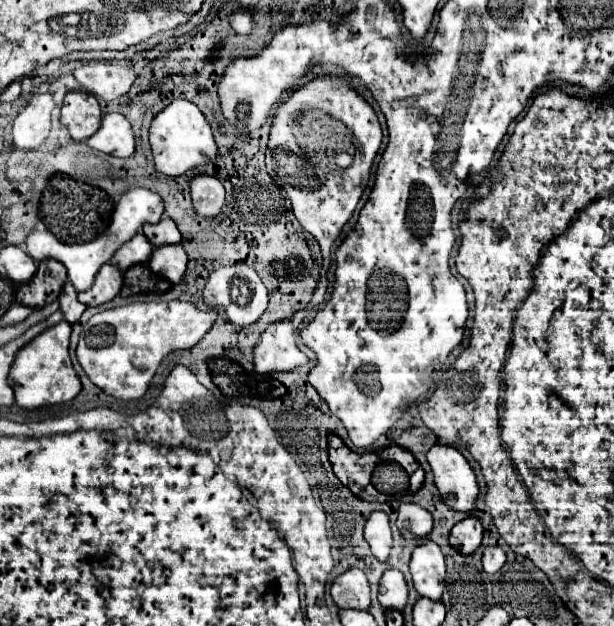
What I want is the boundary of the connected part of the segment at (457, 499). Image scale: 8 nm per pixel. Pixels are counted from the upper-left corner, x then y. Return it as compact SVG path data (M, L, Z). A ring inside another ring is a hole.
M434 444L428 450L428 464L442 500L458 512L470 512L478 498L478 484L466 458L452 446Z

